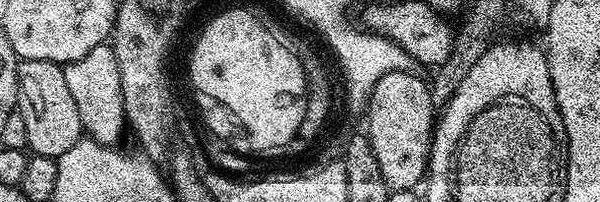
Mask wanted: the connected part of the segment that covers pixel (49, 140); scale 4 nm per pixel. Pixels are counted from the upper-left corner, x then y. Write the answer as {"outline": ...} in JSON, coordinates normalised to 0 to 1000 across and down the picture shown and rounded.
{"outline":[[[33,297],[32,505],[28,550],[42,584],[45,733],[60,772],[88,772],[97,782],[113,752],[140,668],[135,564],[128,564],[128,505],[108,411],[103,317],[73,297]]]}

